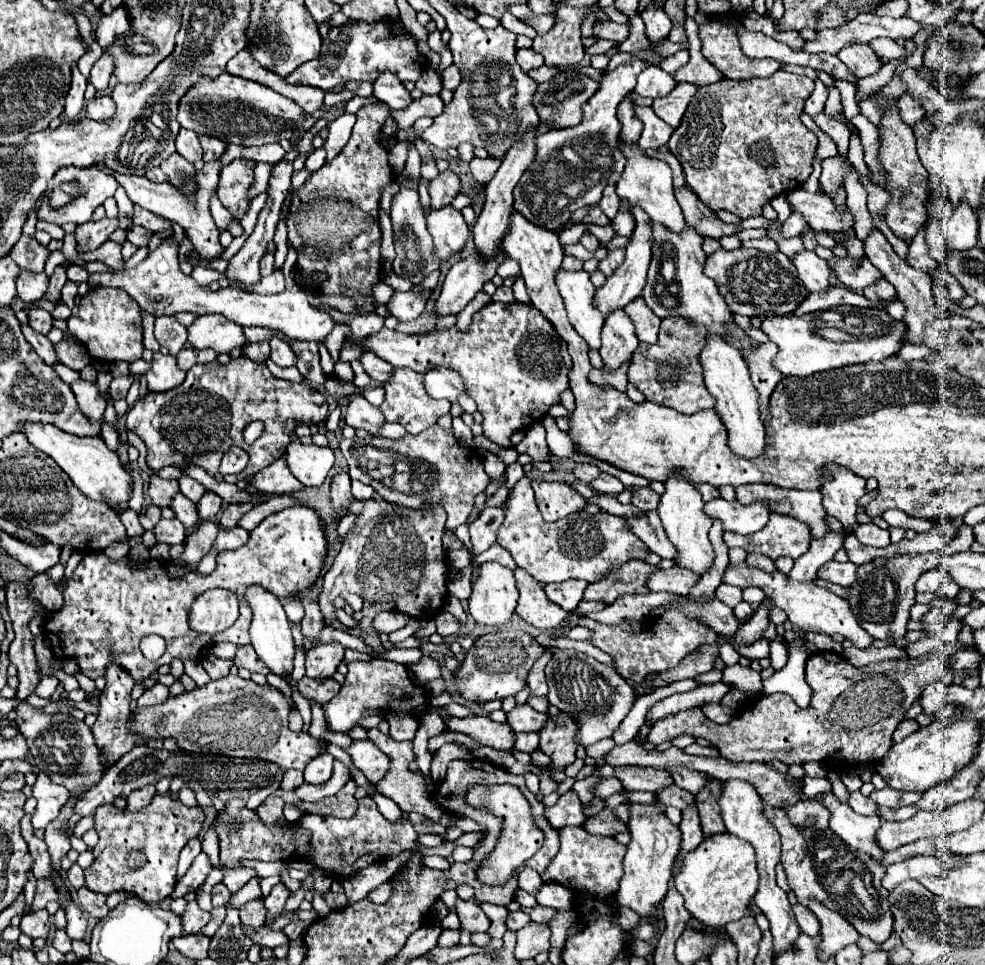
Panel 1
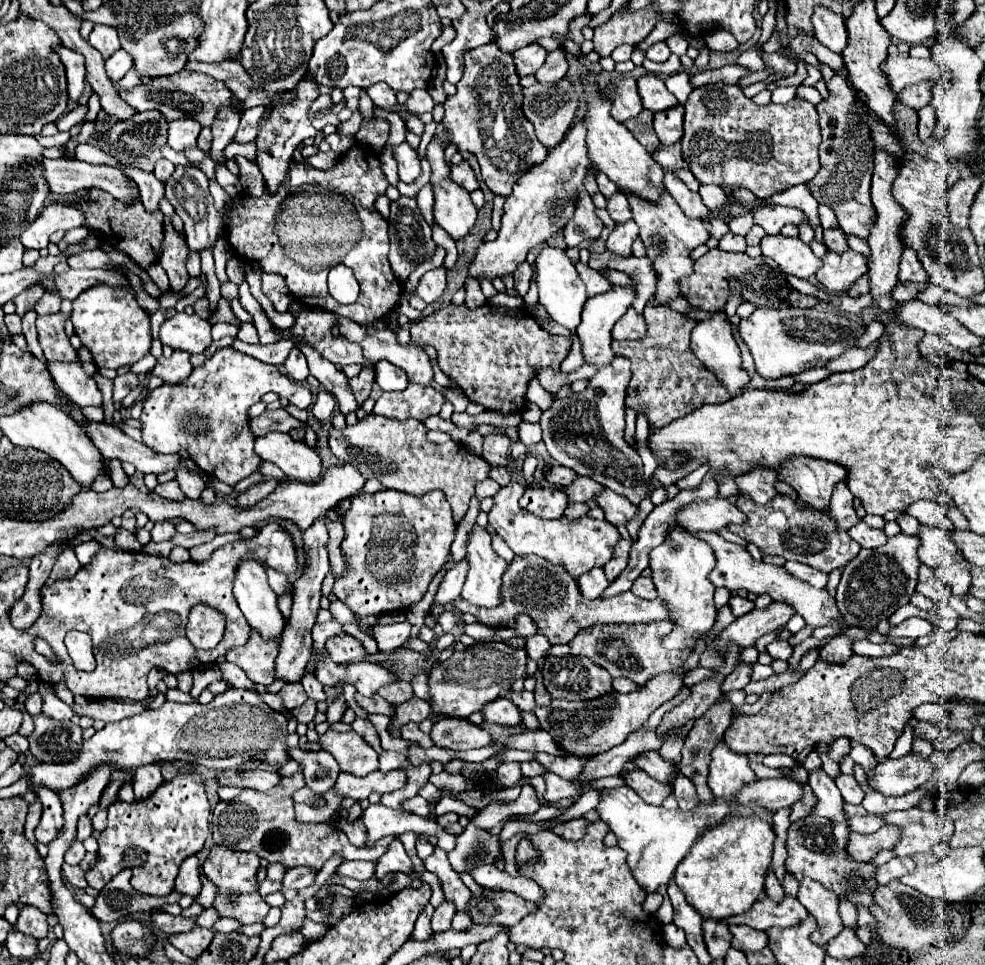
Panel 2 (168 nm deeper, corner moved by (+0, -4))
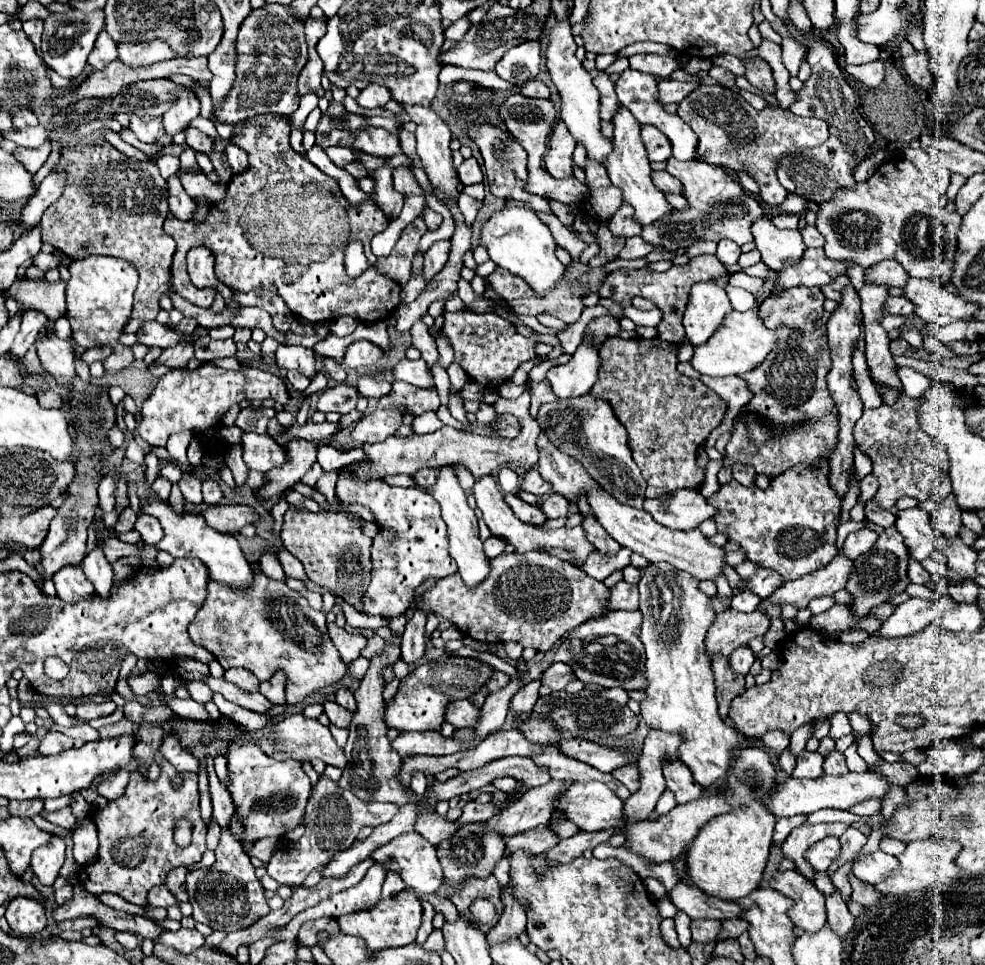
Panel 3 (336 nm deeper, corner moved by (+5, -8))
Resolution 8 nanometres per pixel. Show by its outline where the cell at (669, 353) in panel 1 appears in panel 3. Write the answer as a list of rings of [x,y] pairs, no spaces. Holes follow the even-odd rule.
[[[610,337],[600,347],[600,369],[598,369],[598,381],[592,387],[592,397],[602,399],[610,403],[616,419],[626,427],[628,431],[628,445],[632,449],[632,459],[642,471],[642,477],[646,479],[646,497],[664,497],[672,493],[672,489],[690,487],[698,489],[704,485],[704,469],[696,465],[698,449],[706,443],[712,429],[716,429],[726,413],[726,403],[708,389],[702,381],[688,379],[676,371],[676,345],[668,345],[664,341],[656,339],[618,339]]]

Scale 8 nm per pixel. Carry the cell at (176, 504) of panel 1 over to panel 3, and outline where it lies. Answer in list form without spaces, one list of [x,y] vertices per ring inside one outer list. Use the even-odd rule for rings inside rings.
[[[156,477],[156,481],[152,483],[152,489],[154,489],[154,493],[156,493],[160,499],[168,501],[168,497],[170,497],[170,481],[168,481],[168,479]]]

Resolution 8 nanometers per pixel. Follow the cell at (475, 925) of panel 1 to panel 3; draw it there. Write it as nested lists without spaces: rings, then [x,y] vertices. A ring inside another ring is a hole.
[[[416,831],[402,833],[398,837],[394,837],[390,843],[380,845],[378,849],[374,849],[372,859],[376,863],[384,865],[386,871],[398,873],[408,887],[418,889],[422,893],[434,893],[442,881],[442,867],[436,857],[436,847],[430,845],[428,841],[424,841],[424,837],[420,837]]]

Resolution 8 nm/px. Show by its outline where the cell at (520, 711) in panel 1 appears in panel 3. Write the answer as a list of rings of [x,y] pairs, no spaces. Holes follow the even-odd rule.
[[[460,699],[460,701],[452,701],[448,707],[446,707],[446,715],[444,719],[448,723],[452,723],[454,727],[472,727],[476,725],[476,715],[480,711],[472,705],[472,701],[468,699]]]

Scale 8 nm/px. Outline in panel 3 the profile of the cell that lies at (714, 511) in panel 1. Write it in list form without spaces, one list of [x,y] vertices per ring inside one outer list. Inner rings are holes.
[[[676,489],[660,499],[646,499],[644,509],[664,527],[694,529],[710,519],[716,509],[696,489]]]

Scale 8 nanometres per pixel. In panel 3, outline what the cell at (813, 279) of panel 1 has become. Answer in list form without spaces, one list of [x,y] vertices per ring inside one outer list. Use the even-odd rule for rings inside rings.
[[[766,217],[762,219],[756,219],[752,223],[752,235],[754,235],[754,243],[758,247],[758,251],[762,253],[762,261],[772,269],[780,269],[780,265],[786,265],[786,261],[798,261],[806,249],[804,241],[802,241],[802,235],[800,231],[782,231],[778,227],[774,227],[774,223]]]

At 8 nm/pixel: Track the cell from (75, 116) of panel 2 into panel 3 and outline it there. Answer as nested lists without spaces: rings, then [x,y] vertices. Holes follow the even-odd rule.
[[[36,125],[36,127],[24,127],[24,129],[10,129],[10,131],[2,131],[2,135],[10,141],[14,141],[18,147],[36,147],[36,145],[42,145],[50,131],[44,129],[42,125]]]

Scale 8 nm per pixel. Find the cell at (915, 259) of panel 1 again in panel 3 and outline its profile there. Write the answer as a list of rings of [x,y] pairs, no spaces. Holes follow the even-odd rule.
[[[880,261],[880,265],[874,265],[866,271],[864,283],[874,283],[874,285],[888,285],[888,287],[902,287],[908,275],[896,261]]]

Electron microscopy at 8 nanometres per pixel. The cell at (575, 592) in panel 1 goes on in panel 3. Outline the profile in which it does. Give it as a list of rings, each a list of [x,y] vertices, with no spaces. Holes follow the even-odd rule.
[[[620,547],[620,551],[614,553],[614,555],[602,555],[600,551],[592,551],[586,557],[582,569],[590,577],[594,577],[598,581],[604,581],[604,577],[608,577],[610,573],[628,567],[630,565],[630,555],[632,555],[632,551],[624,549],[624,547]]]

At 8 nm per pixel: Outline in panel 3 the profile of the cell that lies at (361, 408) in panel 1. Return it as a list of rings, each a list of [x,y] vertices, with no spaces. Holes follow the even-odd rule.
[[[280,345],[276,349],[276,365],[284,369],[300,371],[302,375],[314,379],[316,375],[316,355],[312,349],[300,345]]]

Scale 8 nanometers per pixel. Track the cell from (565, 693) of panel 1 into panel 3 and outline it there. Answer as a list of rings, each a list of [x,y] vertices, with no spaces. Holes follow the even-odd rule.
[[[556,663],[556,665],[552,665],[550,669],[544,671],[540,681],[542,681],[542,685],[548,685],[552,691],[562,691],[568,685],[568,681],[572,681],[572,679],[574,677],[572,677],[570,665]]]

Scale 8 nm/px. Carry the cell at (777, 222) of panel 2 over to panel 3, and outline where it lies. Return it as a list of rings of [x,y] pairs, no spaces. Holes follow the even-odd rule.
[[[674,157],[668,159],[666,171],[680,179],[682,183],[682,197],[688,201],[688,209],[678,209],[676,213],[670,211],[660,223],[652,223],[642,229],[640,237],[650,243],[652,247],[662,247],[666,251],[676,251],[682,247],[690,247],[696,241],[720,241],[730,239],[738,245],[752,241],[752,221],[756,217],[764,217],[760,203],[748,195],[738,181],[734,181],[726,169],[718,165],[710,165],[706,161],[676,161]]]

